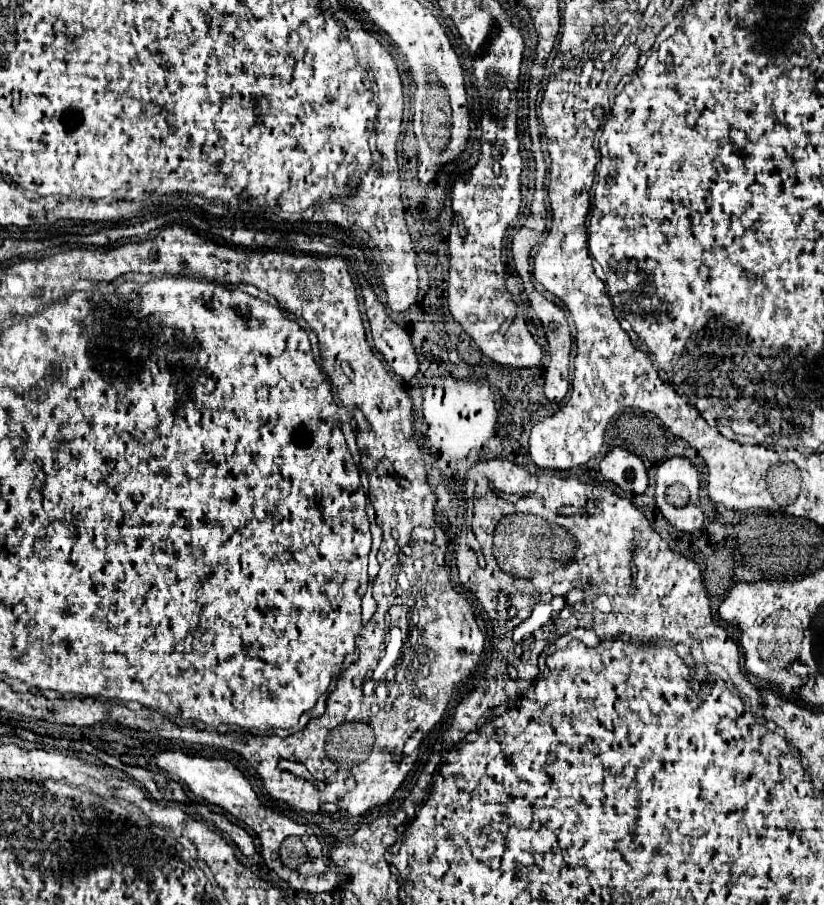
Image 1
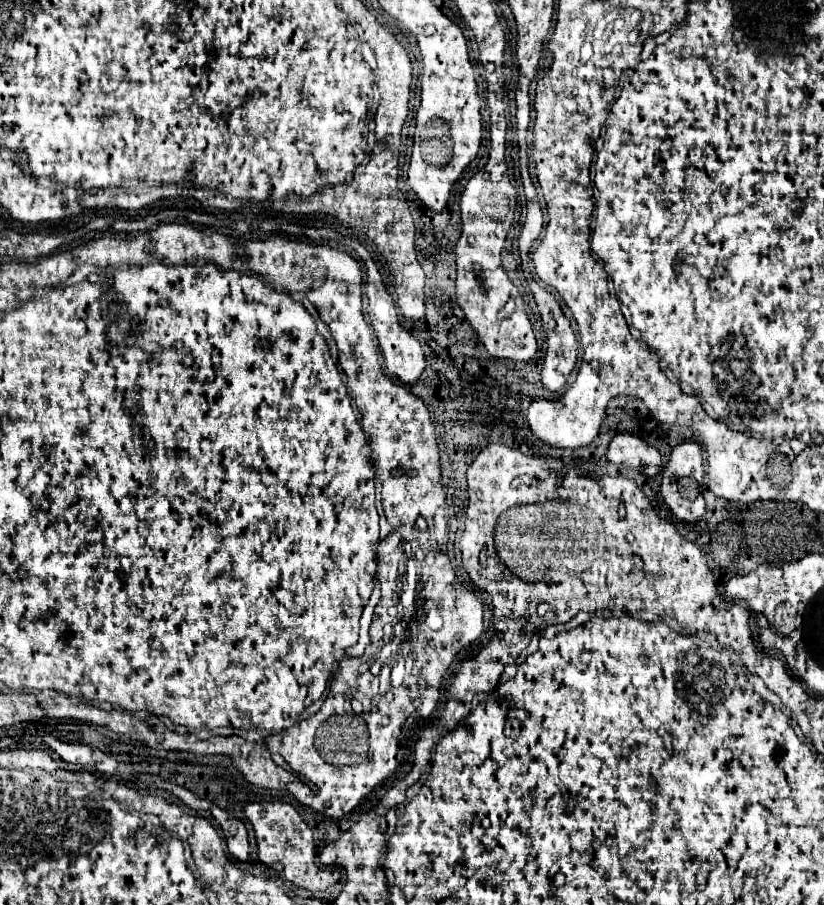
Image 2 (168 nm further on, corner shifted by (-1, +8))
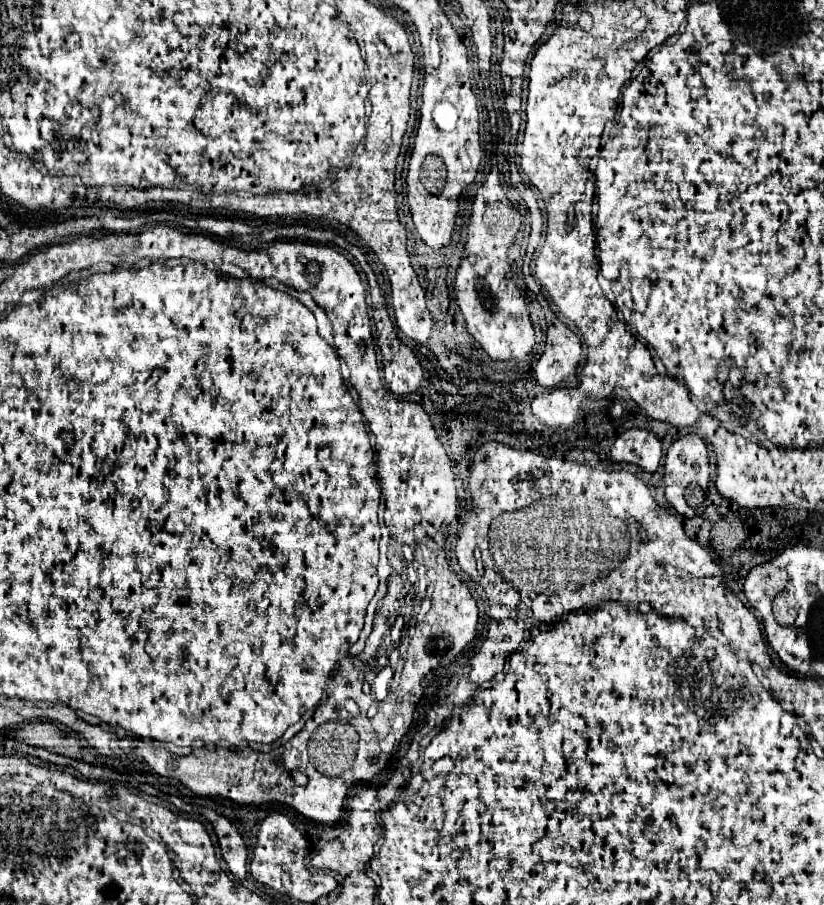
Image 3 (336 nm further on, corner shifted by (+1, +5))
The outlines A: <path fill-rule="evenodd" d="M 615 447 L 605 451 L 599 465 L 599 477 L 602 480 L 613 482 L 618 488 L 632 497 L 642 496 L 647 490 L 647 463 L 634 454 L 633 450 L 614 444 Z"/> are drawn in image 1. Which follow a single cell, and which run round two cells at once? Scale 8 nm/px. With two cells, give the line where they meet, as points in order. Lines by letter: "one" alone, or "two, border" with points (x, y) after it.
A: one

